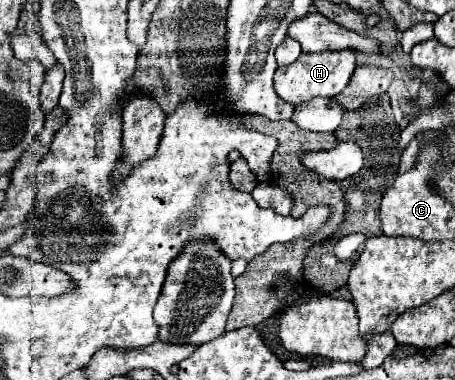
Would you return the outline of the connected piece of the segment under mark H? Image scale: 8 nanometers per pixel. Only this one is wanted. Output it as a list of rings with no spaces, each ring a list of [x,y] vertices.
[[[352,49],[322,51],[322,53],[302,53],[298,61],[286,67],[278,67],[274,74],[274,89],[279,97],[293,105],[310,101],[314,97],[338,95],[350,81],[356,67],[356,55]]]

